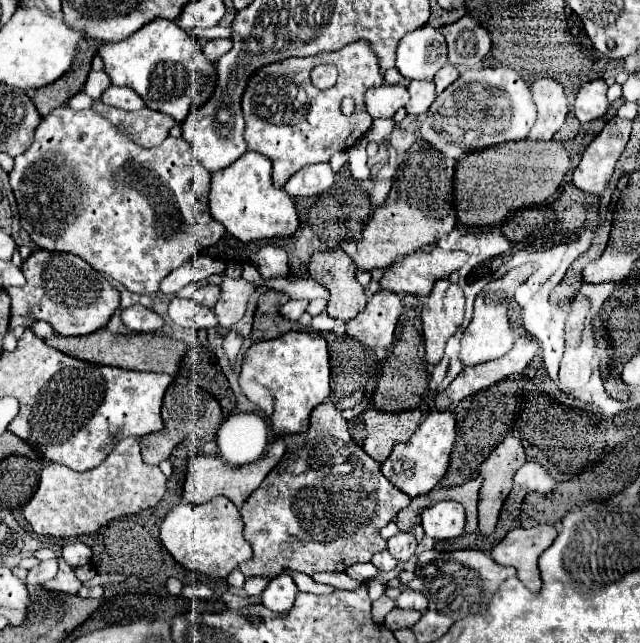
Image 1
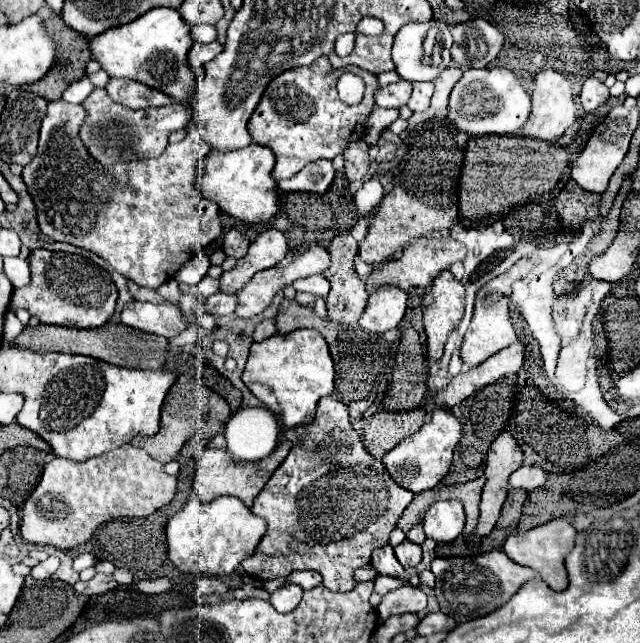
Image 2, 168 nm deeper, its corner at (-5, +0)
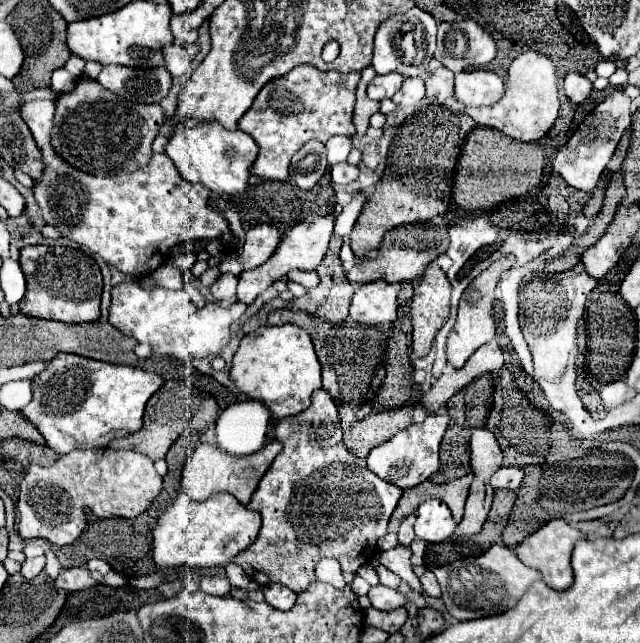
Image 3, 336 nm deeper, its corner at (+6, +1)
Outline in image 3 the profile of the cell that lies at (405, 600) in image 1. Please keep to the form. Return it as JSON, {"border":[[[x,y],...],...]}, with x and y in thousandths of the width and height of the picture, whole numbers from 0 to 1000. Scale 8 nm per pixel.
{"border":[[[595,908],[583,911],[573,927],[580,933],[580,942],[589,949],[614,949],[620,942],[633,942],[633,927],[623,918],[608,918]]]}

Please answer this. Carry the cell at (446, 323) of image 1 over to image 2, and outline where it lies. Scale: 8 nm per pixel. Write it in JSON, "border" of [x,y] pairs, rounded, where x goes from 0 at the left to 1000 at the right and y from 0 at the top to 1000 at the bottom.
{"border":[[[703,421],[688,425],[669,456],[669,471],[663,474],[663,512],[669,521],[669,555],[684,561],[694,546],[694,533],[700,521],[716,509],[725,490],[725,443],[719,437],[709,437],[709,428]]]}

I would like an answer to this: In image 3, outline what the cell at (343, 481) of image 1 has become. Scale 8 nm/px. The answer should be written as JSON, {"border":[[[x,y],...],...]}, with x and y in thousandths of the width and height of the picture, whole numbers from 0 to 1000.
{"border":[[[492,607],[486,631],[470,644],[439,650],[430,663],[430,681],[442,691],[442,700],[414,734],[389,781],[389,790],[408,799],[411,818],[402,840],[386,855],[373,858],[367,874],[408,911],[436,905],[470,924],[480,918],[480,908],[492,905],[492,877],[502,868],[527,868],[542,908],[548,908],[561,880],[586,865],[589,840],[605,830],[605,812],[627,774],[627,759],[577,734],[567,712],[545,706],[536,691],[527,631],[508,607]]]}

